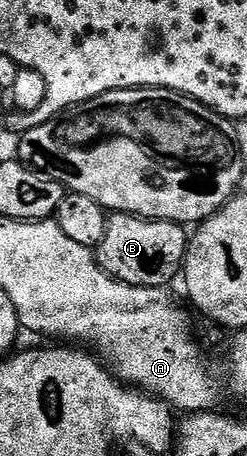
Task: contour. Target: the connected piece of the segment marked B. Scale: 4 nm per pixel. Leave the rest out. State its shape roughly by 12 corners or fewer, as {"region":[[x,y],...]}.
{"region":[[112,212],[95,261],[114,281],[170,286],[189,233]]}

